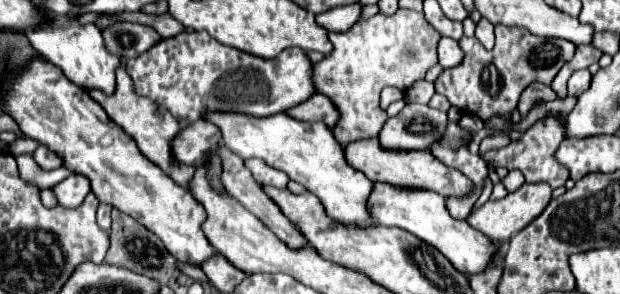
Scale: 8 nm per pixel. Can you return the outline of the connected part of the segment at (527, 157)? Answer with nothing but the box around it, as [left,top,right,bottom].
[481,112,569,188]

